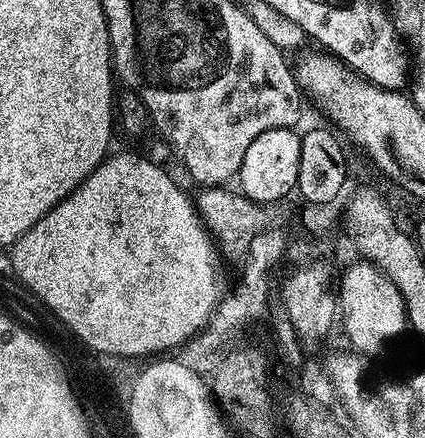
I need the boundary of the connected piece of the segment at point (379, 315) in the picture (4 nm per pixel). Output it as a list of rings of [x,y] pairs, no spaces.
[[[357,261],[351,267],[353,268],[339,279],[339,315],[340,318],[345,318],[345,331],[356,350],[376,351],[388,344],[385,343],[388,339],[393,339],[401,330],[406,330],[404,299],[389,276],[374,264]]]

